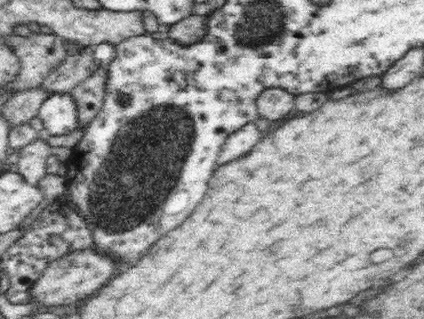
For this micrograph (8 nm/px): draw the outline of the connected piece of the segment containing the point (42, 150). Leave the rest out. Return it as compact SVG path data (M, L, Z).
M42 136L36 141L20 149L17 166L19 174L33 187L40 189L42 181L46 179L47 157L50 155L50 146L48 146Z

